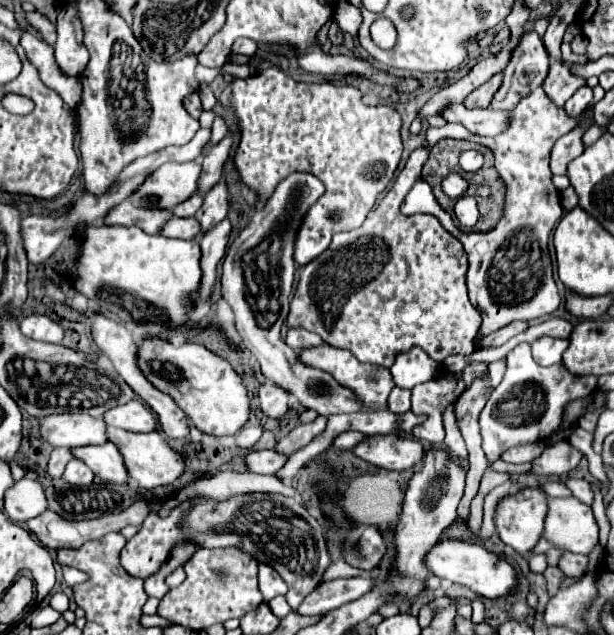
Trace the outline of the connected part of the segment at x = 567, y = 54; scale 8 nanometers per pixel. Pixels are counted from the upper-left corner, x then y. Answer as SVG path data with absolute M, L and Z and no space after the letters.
M562 43L561 45L561 54L563 61L567 62L567 60L571 63L579 63L579 65L583 65L586 63L587 57L585 55L576 55L570 48L570 44Z

